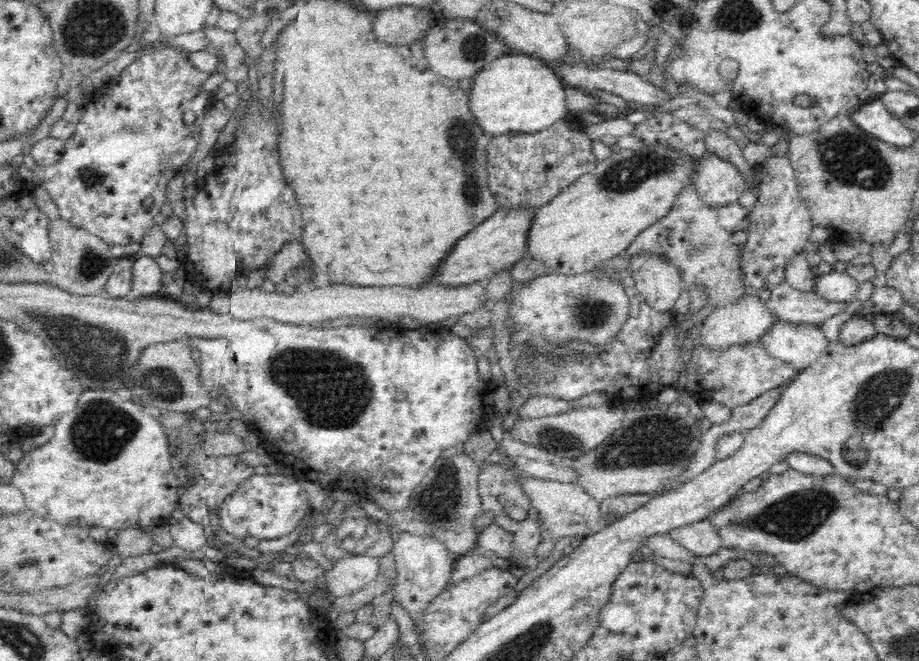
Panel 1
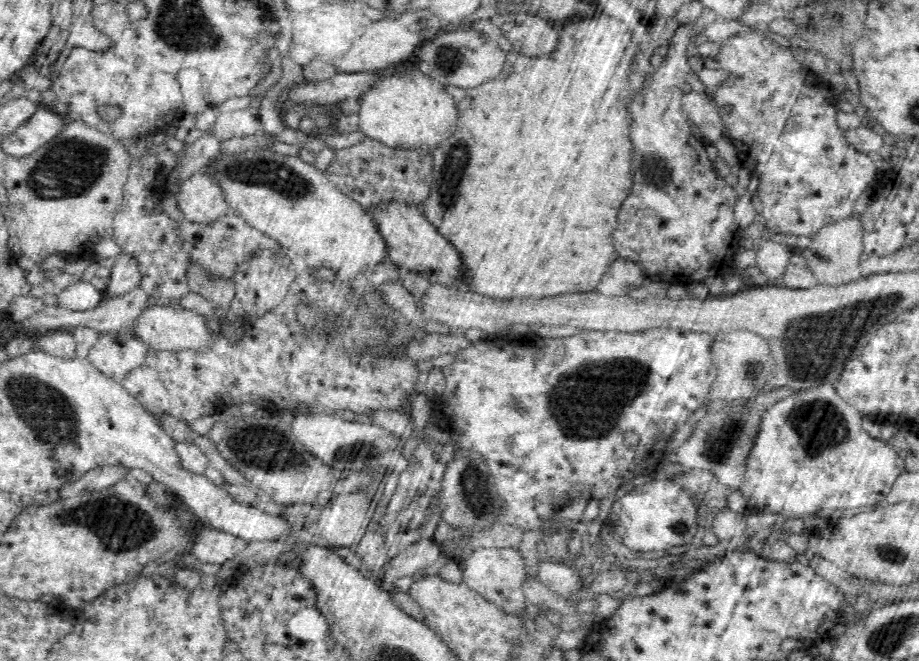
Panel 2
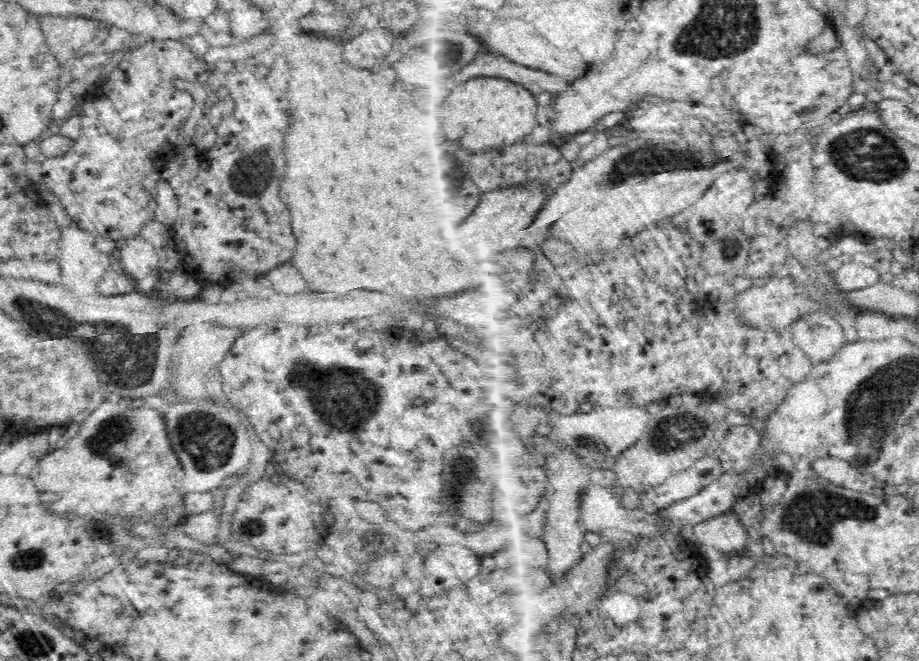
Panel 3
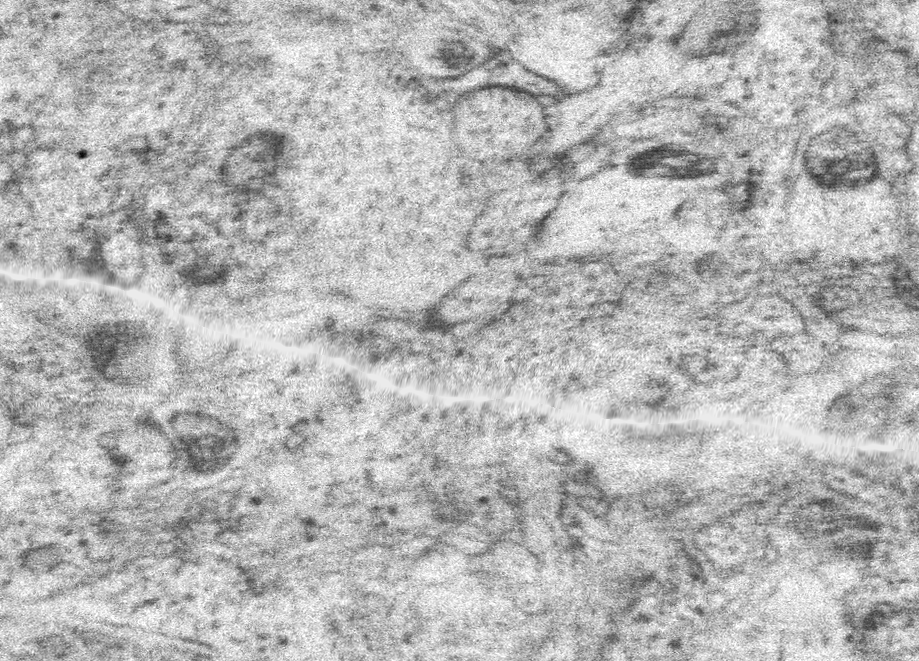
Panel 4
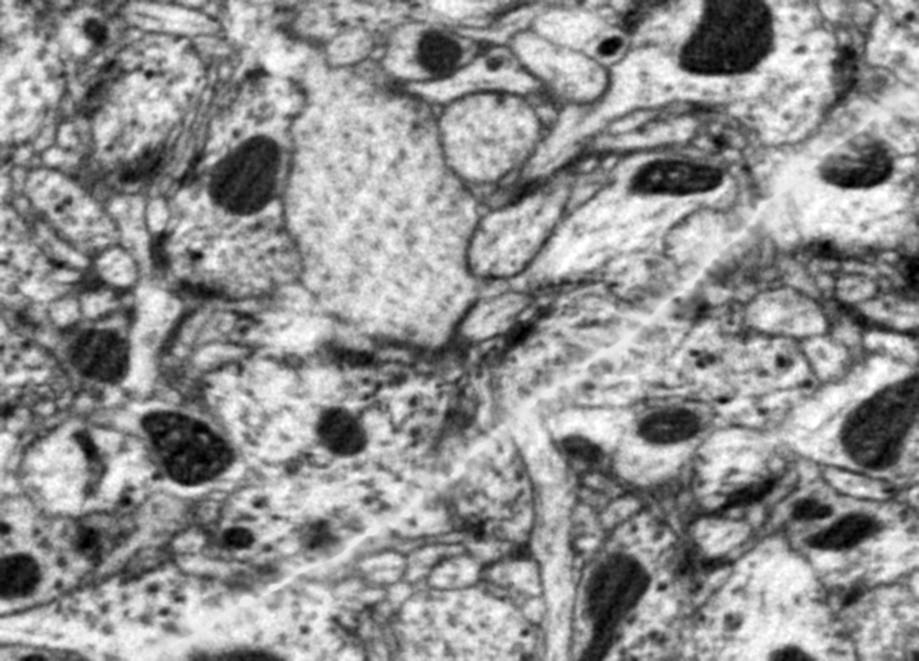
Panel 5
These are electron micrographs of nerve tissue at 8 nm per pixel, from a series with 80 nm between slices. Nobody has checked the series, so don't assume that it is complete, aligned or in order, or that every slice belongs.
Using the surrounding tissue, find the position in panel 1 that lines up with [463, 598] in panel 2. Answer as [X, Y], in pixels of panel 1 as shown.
[457, 588]

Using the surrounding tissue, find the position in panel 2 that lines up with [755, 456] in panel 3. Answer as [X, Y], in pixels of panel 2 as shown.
[175, 466]

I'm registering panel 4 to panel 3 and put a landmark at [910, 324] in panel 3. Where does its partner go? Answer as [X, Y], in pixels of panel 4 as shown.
[896, 340]

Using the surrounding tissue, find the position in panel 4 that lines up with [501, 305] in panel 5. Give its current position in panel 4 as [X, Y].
[503, 280]

